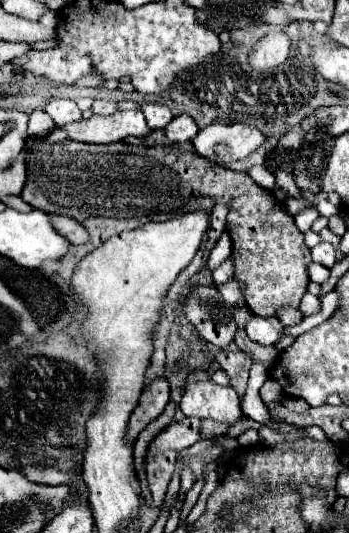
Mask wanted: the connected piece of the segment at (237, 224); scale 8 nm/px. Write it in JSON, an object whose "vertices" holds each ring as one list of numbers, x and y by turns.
{"vertices":[[28,141,30,145,30,155,28,155,28,181,24,185,24,191,22,191,22,199,26,203,30,203,34,209,40,209,40,211,46,211,46,213,52,213,52,215,66,215,66,217,72,217,76,221,84,221,88,217,114,217,114,219,130,219,130,217,142,217,142,215,148,215,148,213,170,213,170,211,176,211,182,207,182,201,192,201,200,195,206,195,210,197,214,203,224,203,228,205,228,217,226,217,226,233,230,235,230,241,232,241,232,253,230,253,230,259,234,263,234,277,238,279,238,283,244,287,244,299,246,299,246,307,254,313,254,315,260,315,260,317,274,317,280,313,280,309,284,307,298,307,300,305,300,299,302,295,306,293,306,287,310,283,308,279,308,263,312,261,310,257,310,249,304,245,304,235,298,231,296,223,294,223,294,217,288,215,284,203,276,201,276,197,272,197,272,191,266,191,262,189,260,185,256,185,246,173,238,173,238,171,232,171,232,169,226,169,226,167,220,167,220,165,214,165,210,163,208,159,200,157,198,153,190,153,190,151,182,151,178,147,146,147,146,145,128,145,128,143,110,143,110,145,88,145,88,143,78,143,78,141,64,141,64,143,58,143,58,145,46,145,46,143,40,143,40,141]]}

